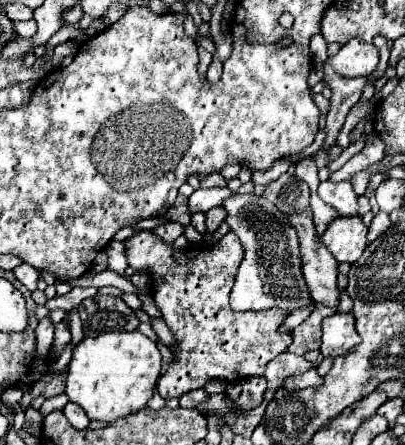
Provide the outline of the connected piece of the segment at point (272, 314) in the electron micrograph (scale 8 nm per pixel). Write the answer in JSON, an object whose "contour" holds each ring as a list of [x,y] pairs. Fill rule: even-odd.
{"contour":[[[151,230],[139,232],[125,244],[129,266],[147,272],[153,278],[155,304],[163,312],[163,320],[179,346],[179,356],[157,382],[157,390],[165,400],[203,388],[209,380],[235,383],[249,376],[263,376],[265,366],[287,352],[293,336],[279,330],[289,316],[287,310],[269,308],[261,312],[235,312],[229,306],[237,266],[243,260],[243,246],[233,232],[225,234],[215,248],[198,248],[198,252],[193,247],[176,250],[172,245],[163,244]]]}

